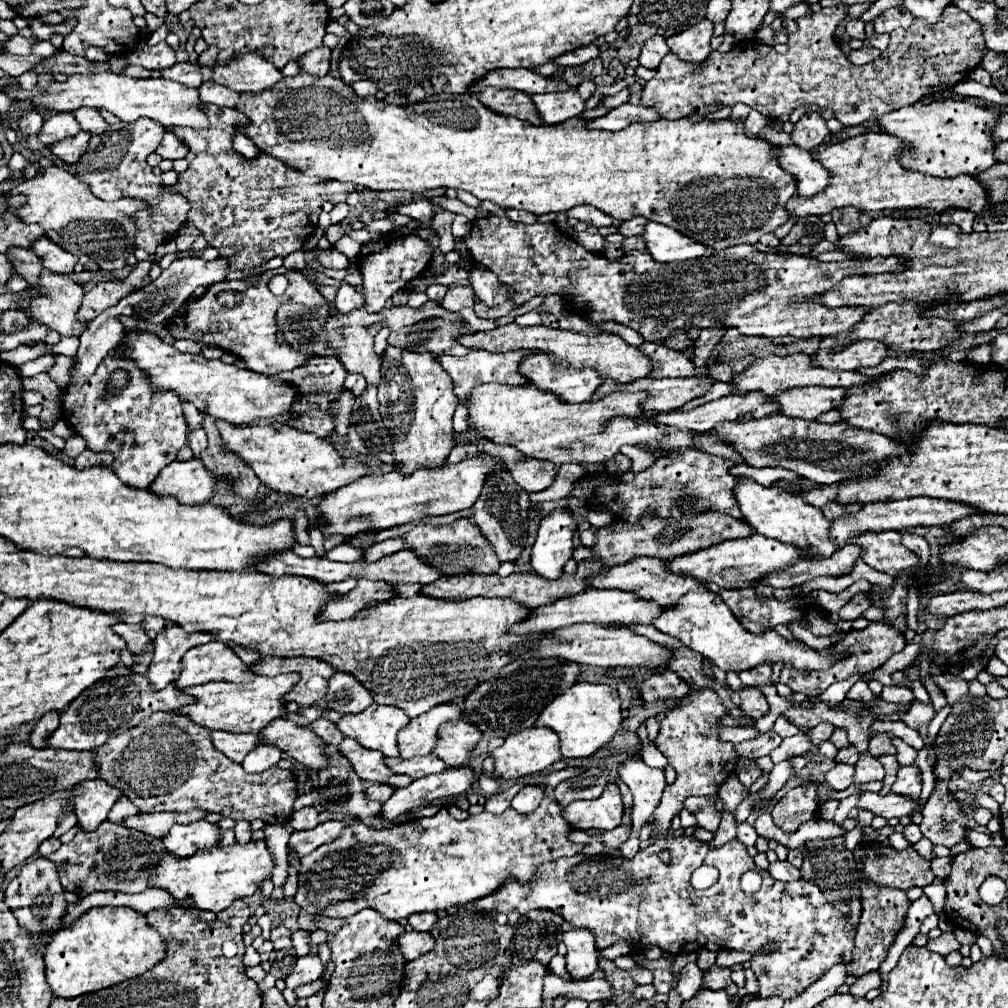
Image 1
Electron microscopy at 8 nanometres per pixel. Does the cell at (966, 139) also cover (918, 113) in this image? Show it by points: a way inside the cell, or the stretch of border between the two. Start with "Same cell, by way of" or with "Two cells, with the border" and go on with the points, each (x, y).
Same cell, by way of (947, 128)

